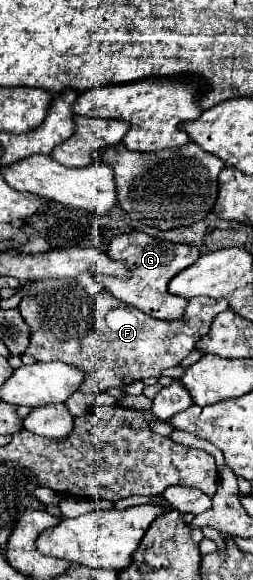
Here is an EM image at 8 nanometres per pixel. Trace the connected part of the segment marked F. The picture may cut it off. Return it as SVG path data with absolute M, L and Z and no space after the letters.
M90 271L78 275L76 279L32 281L22 285L20 289L24 291L24 297L18 303L18 311L24 317L26 325L30 327L30 345L26 349L28 355L32 355L36 361L62 361L82 369L86 373L78 389L82 393L106 393L112 387L128 385L144 377L160 377L164 369L180 365L180 361L196 347L198 339L210 331L214 317L228 309L226 299L194 297L188 301L182 319L160 321L112 297Z

